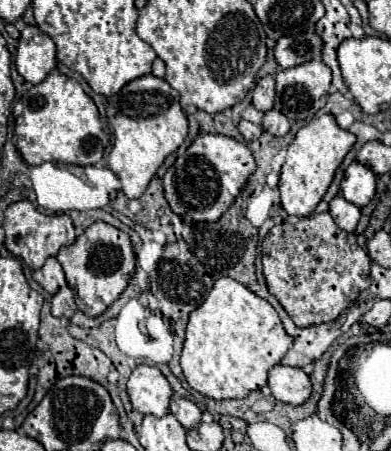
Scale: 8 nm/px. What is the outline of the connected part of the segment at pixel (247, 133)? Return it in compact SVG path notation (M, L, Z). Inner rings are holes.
M241 120L241 122L239 122L239 132L241 132L247 140L255 140L255 138L259 138L259 136L263 134L263 128L257 126L257 124L253 124L253 122Z

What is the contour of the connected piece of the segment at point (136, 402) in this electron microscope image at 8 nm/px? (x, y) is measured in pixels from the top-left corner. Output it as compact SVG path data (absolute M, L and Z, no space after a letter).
M139 364L127 380L127 394L133 408L141 414L169 414L169 398L173 394L167 378L157 366Z

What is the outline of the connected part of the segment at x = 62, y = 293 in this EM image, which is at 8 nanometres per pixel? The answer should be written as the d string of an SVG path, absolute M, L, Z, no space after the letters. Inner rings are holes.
M69 286L61 288L51 300L51 314L53 316L67 316L67 318L71 318L75 314L75 310L77 310L77 306L75 306L75 292Z

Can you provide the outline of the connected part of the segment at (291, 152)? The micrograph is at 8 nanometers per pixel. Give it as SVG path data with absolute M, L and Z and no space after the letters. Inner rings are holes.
M323 114L305 124L295 140L287 148L287 158L279 176L279 194L281 206L289 216L309 216L319 200L325 196L335 170L343 162L345 154L355 144L355 136L347 130L341 130L331 114Z

